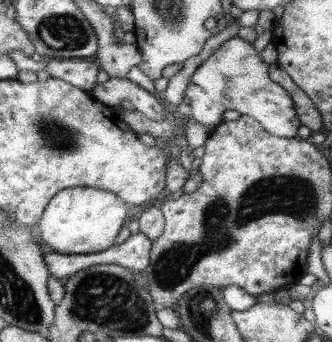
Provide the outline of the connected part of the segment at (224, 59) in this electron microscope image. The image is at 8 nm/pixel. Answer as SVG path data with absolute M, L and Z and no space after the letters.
M237 36L224 42L194 71L188 82L185 95L190 98L192 119L200 124L218 125L224 120L222 114L226 110L236 110L241 115L252 116L274 136L297 137L301 124L292 97L270 78L268 67L252 43Z

